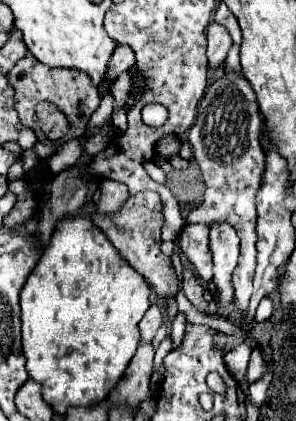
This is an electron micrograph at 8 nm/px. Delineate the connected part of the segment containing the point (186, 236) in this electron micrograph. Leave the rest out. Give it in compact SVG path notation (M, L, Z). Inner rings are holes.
M186 225L182 229L182 233L178 235L178 243L180 243L182 253L186 255L186 259L194 267L196 277L200 277L202 281L212 279L212 253L210 253L210 235L208 235L208 231L210 231L208 225Z

